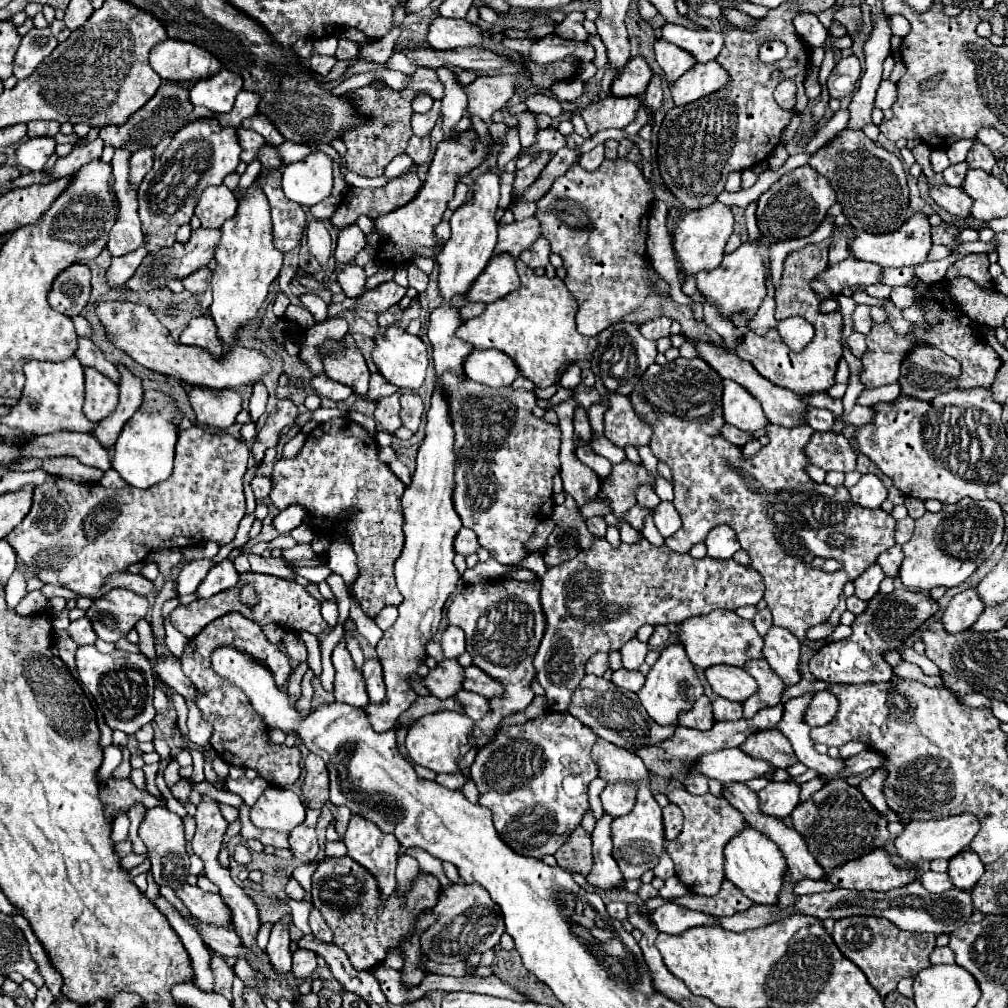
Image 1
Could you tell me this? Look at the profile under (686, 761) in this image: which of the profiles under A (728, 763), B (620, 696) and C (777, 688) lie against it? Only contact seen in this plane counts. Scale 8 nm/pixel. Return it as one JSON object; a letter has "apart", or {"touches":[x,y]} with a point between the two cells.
{"A":{"touches":[707,754]},"B":{"touches":[658,743]},"C":{"touches":[760,709]}}

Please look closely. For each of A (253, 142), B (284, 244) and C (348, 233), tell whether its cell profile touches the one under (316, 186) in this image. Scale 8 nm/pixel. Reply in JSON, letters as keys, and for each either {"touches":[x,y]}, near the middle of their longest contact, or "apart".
{"A":"apart","B":{"touches":[284,191]},"C":"apart"}

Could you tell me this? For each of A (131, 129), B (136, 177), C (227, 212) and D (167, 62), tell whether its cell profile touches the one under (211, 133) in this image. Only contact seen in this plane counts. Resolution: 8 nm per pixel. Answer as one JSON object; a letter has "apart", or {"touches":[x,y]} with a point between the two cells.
{"A":{"touches":[179,128]},"B":{"touches":[146,174]},"C":{"touches":[202,193]},"D":"apart"}

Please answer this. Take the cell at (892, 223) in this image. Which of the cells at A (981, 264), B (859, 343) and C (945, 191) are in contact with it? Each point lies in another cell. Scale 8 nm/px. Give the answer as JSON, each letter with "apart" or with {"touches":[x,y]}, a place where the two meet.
{"A":"apart","B":"apart","C":"apart"}

